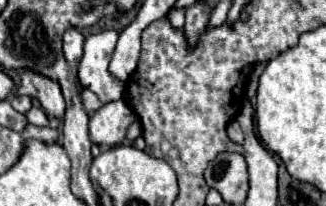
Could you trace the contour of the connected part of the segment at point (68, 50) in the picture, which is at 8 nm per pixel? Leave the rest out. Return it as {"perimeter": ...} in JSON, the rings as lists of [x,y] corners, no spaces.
{"perimeter":[[[67,29],[63,33],[63,55],[65,55],[65,59],[69,63],[81,59],[81,55],[83,55],[83,41],[85,41],[85,37],[77,29]]]}

